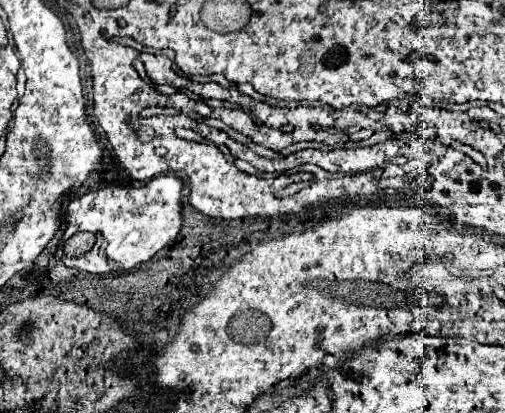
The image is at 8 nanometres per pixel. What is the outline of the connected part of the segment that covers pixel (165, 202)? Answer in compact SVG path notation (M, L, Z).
M157 176L141 186L105 186L87 192L79 198L71 198L65 210L67 228L63 240L71 238L79 230L89 230L97 234L97 242L85 254L85 258L81 258L81 264L67 264L67 266L89 274L107 274L107 272L127 272L143 262L149 262L163 246L173 242L173 238L181 228L181 188L183 182L177 176Z

